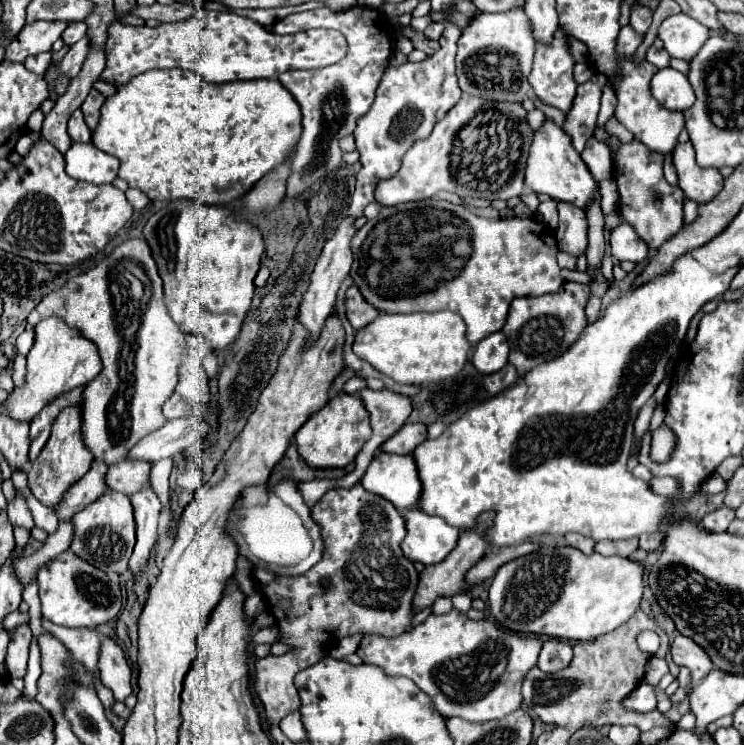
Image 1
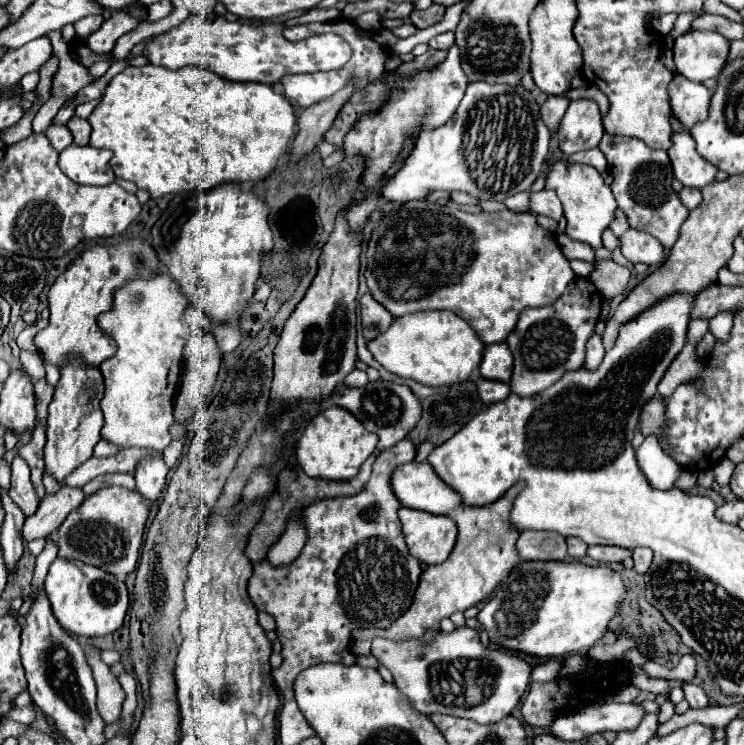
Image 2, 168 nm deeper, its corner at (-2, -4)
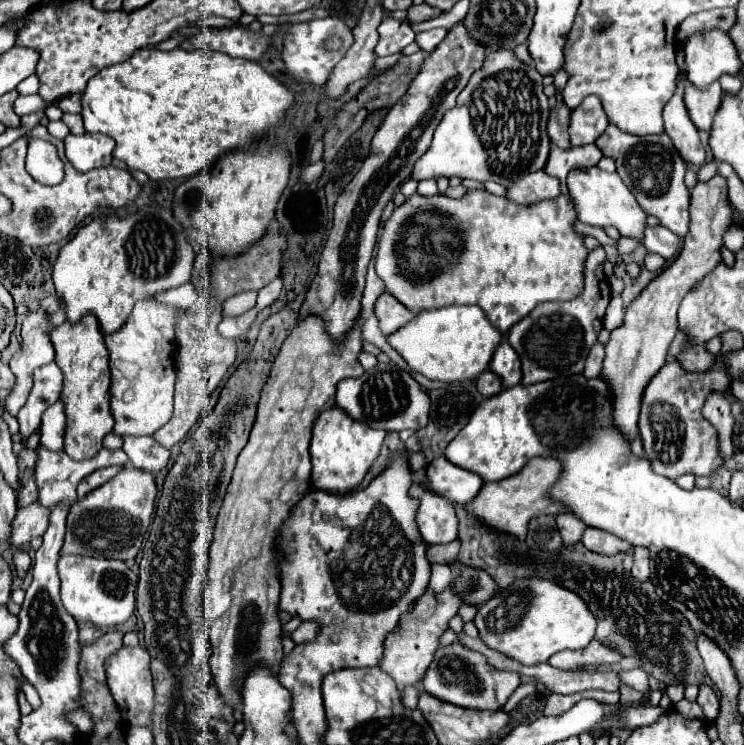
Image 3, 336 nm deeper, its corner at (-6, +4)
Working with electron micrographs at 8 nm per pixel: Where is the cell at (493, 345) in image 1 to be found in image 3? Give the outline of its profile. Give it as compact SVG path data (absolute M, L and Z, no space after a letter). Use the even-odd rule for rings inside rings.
M506 339L496 349L496 353L490 361L490 369L502 379L504 387L514 387L520 383L520 377L522 377L520 359L518 359L516 351L510 347L510 343L506 343Z

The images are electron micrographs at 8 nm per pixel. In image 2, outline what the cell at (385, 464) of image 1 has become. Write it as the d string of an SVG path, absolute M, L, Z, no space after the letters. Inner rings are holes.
M406 463L392 473L392 489L404 507L448 515L462 503L458 491L446 485L430 463Z

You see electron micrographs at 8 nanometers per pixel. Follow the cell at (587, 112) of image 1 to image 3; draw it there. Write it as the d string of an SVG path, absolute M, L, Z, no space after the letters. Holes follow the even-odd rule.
M588 95L570 115L570 145L588 145L594 143L608 127L608 117L604 115L602 103L596 95Z

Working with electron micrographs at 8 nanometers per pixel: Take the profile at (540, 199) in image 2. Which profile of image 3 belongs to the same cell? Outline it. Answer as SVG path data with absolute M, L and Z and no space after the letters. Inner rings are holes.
M536 171L534 175L526 175L518 183L508 189L508 199L520 205L532 205L546 199L556 199L560 195L560 179L548 175L546 171Z

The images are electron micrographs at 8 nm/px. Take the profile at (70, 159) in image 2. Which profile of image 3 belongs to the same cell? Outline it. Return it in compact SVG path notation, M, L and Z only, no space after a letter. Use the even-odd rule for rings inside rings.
M68 135L64 139L68 161L82 173L96 167L108 167L112 163L114 139L104 135Z

